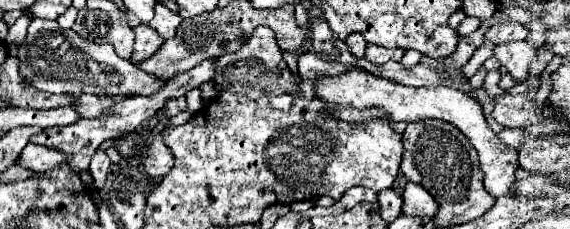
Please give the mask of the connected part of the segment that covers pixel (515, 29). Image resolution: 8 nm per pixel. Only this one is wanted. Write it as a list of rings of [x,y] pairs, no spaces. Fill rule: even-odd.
[[[497,22],[485,34],[485,42],[501,44],[501,42],[511,42],[511,40],[523,40],[527,38],[527,34],[529,30],[521,22]]]

